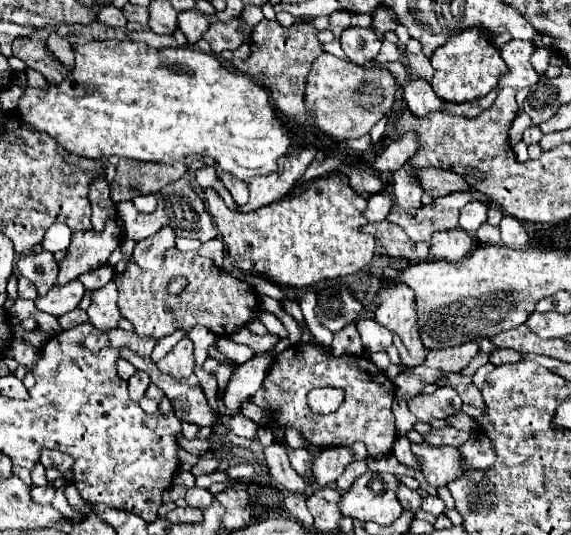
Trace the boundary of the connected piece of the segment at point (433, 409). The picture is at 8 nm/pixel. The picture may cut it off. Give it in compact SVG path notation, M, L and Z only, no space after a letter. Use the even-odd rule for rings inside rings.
M440 387L432 395L416 395L408 401L410 411L420 419L430 423L432 419L448 419L458 413L462 407L462 399L454 387Z

